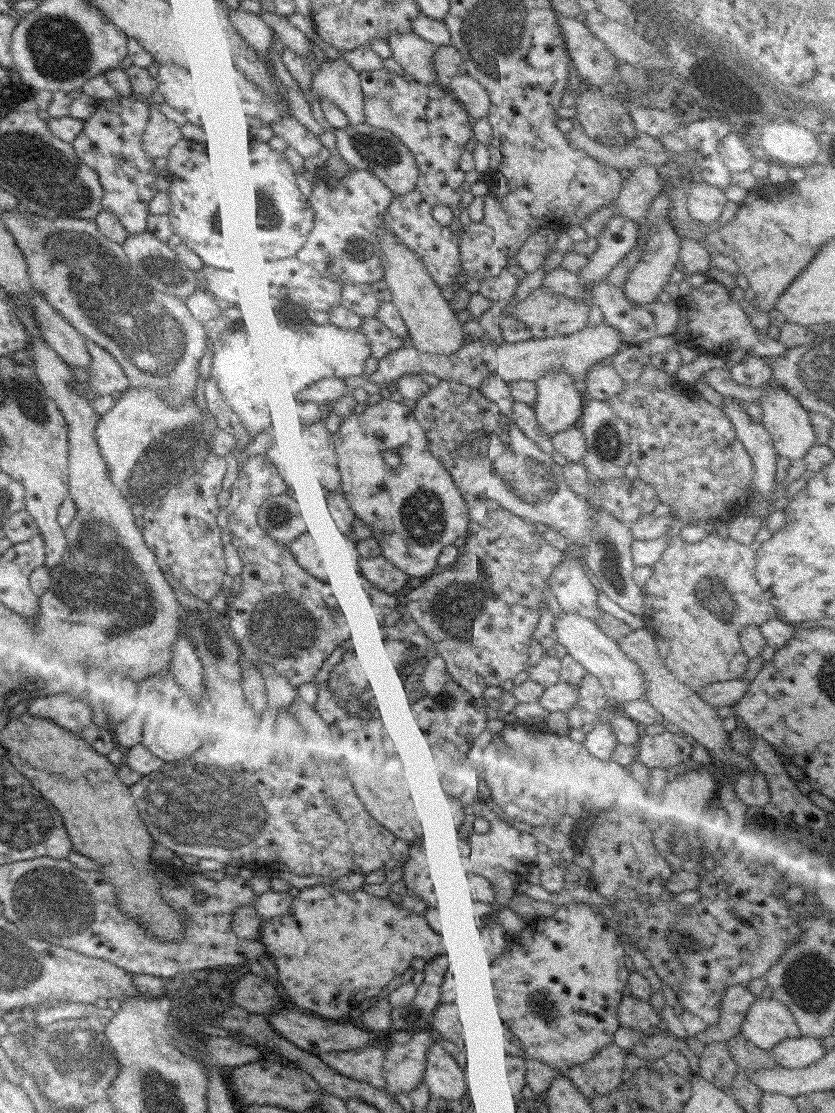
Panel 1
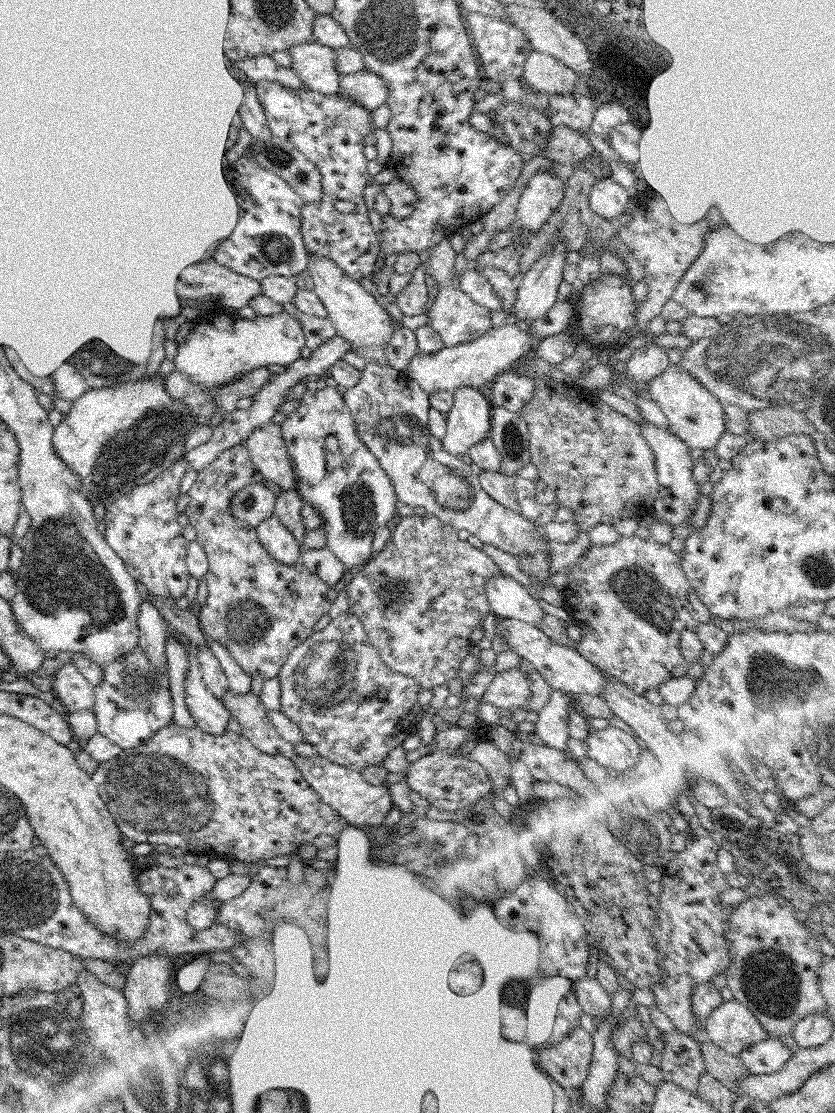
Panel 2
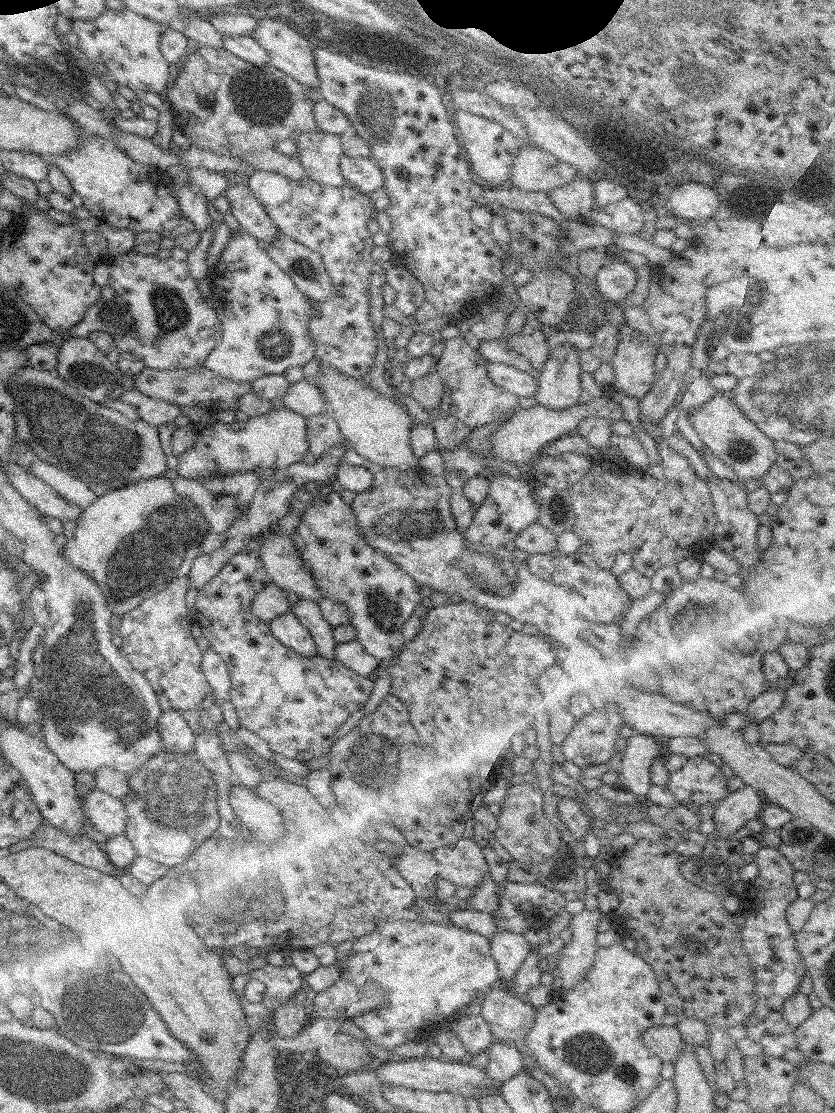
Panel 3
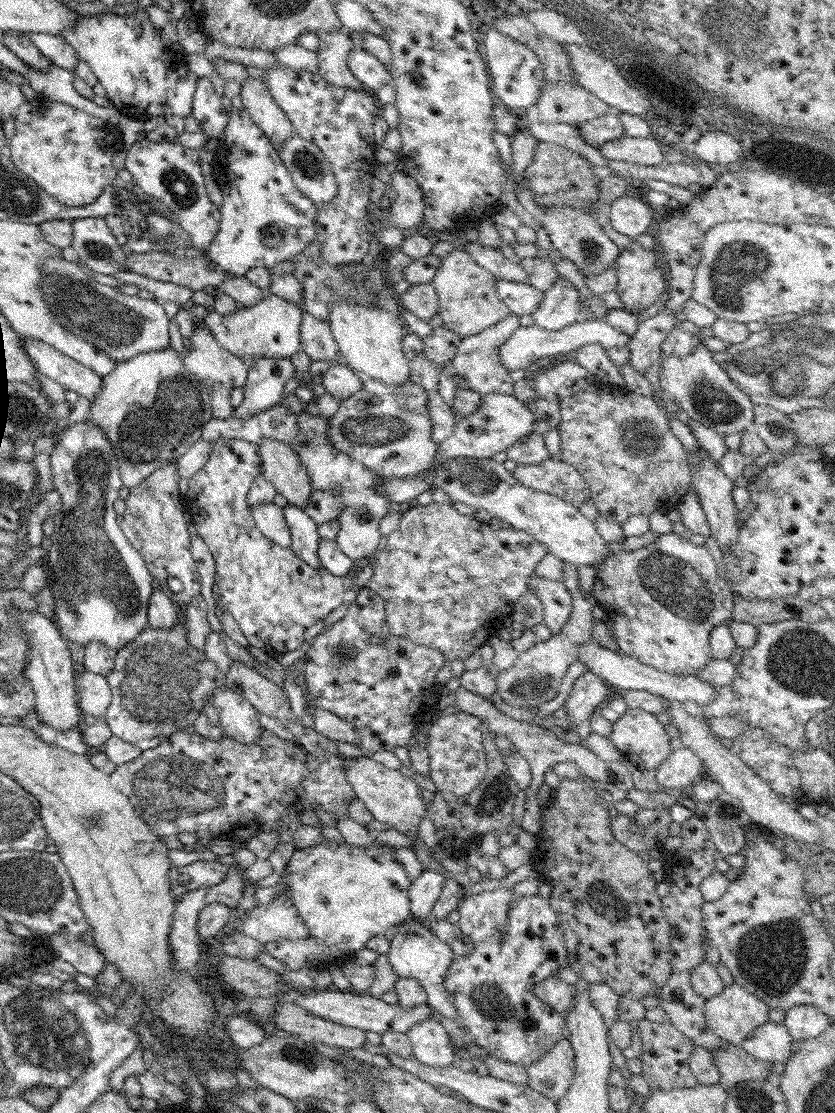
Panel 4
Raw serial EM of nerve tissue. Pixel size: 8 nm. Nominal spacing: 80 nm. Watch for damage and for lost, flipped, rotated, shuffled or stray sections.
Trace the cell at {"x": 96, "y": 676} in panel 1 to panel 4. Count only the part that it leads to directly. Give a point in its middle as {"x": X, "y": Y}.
{"x": 95, "y": 696}

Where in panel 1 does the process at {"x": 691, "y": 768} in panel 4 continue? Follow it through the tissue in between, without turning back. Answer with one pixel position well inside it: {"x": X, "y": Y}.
{"x": 684, "y": 801}

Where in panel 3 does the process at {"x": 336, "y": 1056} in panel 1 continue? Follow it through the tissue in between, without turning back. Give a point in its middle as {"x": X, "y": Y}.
{"x": 451, "y": 1106}

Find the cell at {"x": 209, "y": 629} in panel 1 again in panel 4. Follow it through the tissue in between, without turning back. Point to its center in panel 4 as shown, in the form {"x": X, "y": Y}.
{"x": 239, "y": 721}

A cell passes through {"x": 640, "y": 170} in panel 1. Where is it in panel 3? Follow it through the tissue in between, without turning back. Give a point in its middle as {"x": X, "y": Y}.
{"x": 550, "y": 296}

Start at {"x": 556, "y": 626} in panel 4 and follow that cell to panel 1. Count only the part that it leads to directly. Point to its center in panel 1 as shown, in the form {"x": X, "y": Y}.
{"x": 576, "y": 591}

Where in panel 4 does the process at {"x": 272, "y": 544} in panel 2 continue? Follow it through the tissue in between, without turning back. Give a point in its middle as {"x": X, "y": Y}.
{"x": 271, "y": 520}

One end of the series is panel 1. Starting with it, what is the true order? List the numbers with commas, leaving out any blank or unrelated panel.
1, 2, 3, 4

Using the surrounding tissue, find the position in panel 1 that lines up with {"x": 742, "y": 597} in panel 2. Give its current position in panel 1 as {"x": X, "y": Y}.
{"x": 816, "y": 599}

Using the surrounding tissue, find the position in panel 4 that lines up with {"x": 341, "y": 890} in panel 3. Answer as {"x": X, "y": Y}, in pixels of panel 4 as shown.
{"x": 282, "y": 791}

